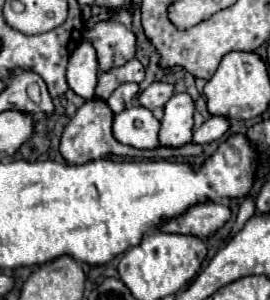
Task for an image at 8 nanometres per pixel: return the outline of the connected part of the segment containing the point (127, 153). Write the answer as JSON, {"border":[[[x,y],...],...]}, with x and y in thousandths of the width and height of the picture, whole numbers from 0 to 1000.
{"border":[[[330,330],[315,337],[285,377],[263,390],[256,417],[241,423],[233,450],[226,450],[226,517],[248,543],[322,543],[322,537],[352,537],[374,530],[389,517],[433,517],[433,523],[493,523],[493,530],[633,530],[633,523],[722,523],[722,517],[752,517],[752,483],[730,477],[693,477],[678,490],[581,490],[559,503],[522,503],[478,483],[441,477],[419,443],[411,443],[411,410],[419,410],[419,370],[404,363],[404,350],[381,330]]]}

